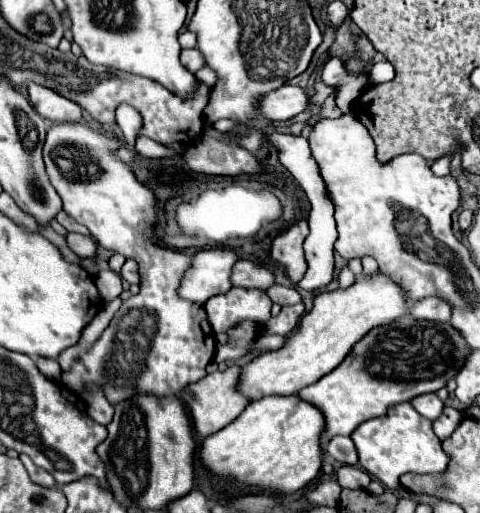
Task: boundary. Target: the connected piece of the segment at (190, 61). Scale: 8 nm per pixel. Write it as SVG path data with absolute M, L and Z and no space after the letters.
M192 48L192 50L182 50L180 60L182 60L182 64L184 64L190 72L196 72L196 70L200 70L200 68L204 66L204 58L202 58L200 50L196 50L196 48Z

